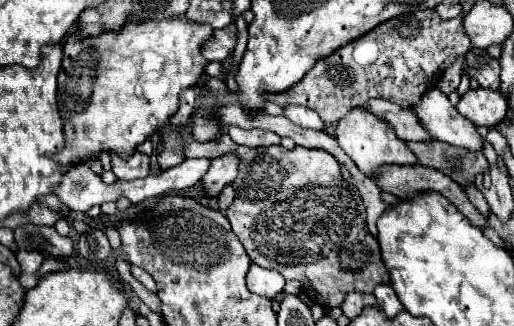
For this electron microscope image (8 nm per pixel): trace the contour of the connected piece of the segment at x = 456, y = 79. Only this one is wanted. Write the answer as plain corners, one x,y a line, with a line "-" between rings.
458,58
442,76
442,80
438,82
438,88
444,92
444,94
450,94
458,88
460,84
460,76
464,72
464,58

